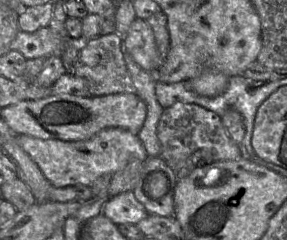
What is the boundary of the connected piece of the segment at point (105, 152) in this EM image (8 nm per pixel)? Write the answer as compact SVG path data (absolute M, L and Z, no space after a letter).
M122 128L103 129L90 139L82 141L41 139L28 135L17 135L17 141L51 185L57 188L72 185L91 187L98 177L106 174L114 175L130 162L136 160L145 162L149 157L138 135Z

